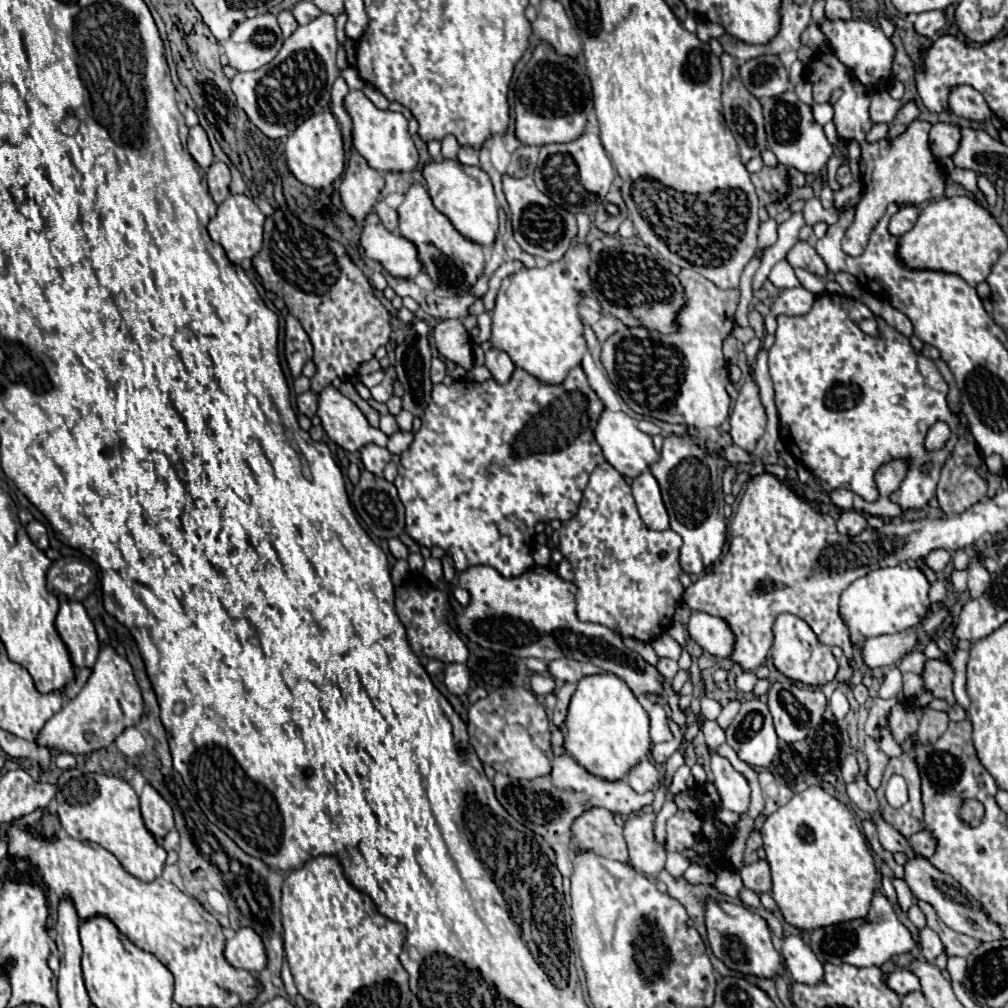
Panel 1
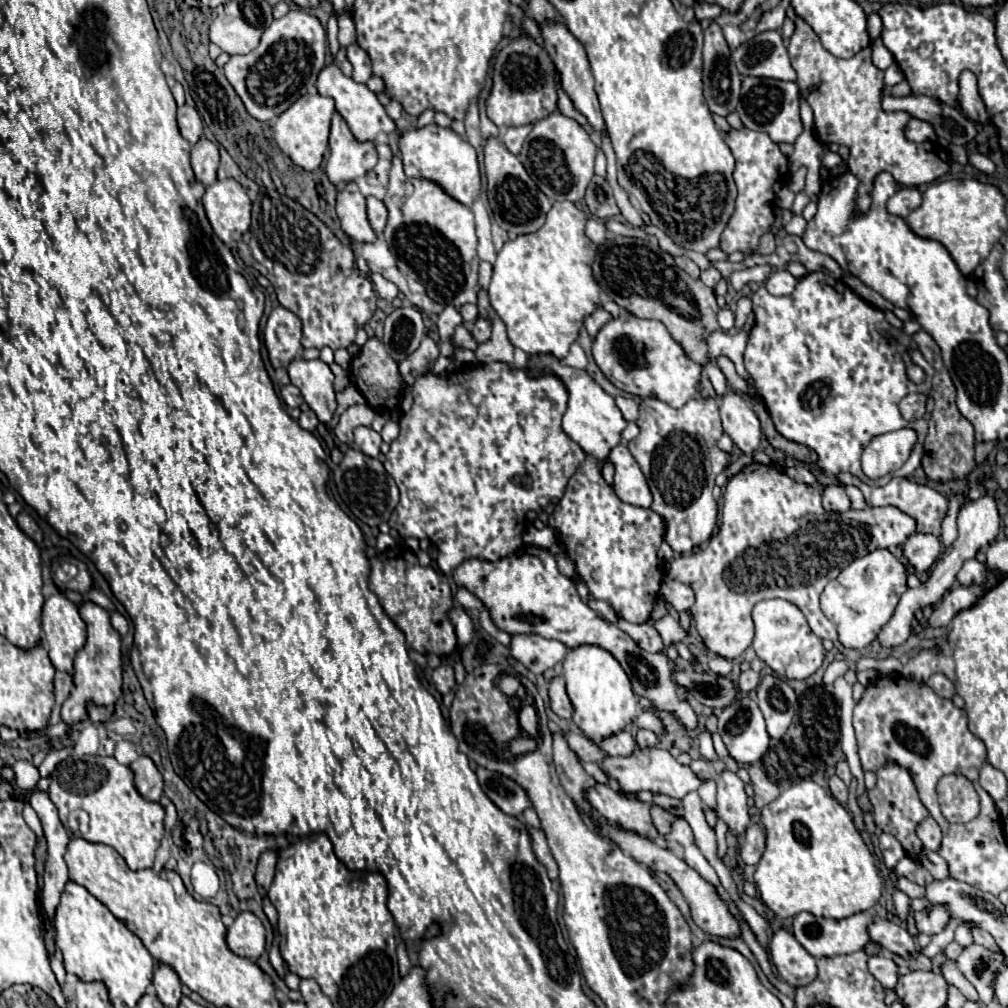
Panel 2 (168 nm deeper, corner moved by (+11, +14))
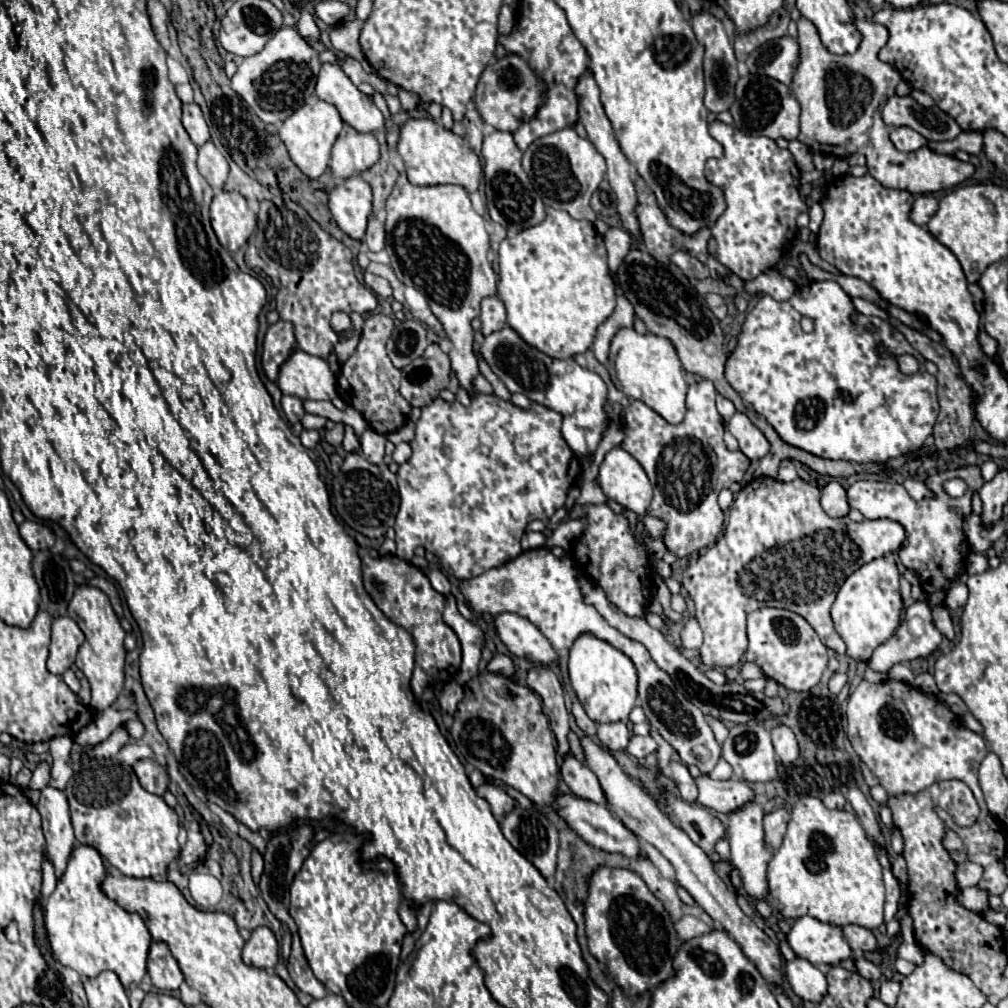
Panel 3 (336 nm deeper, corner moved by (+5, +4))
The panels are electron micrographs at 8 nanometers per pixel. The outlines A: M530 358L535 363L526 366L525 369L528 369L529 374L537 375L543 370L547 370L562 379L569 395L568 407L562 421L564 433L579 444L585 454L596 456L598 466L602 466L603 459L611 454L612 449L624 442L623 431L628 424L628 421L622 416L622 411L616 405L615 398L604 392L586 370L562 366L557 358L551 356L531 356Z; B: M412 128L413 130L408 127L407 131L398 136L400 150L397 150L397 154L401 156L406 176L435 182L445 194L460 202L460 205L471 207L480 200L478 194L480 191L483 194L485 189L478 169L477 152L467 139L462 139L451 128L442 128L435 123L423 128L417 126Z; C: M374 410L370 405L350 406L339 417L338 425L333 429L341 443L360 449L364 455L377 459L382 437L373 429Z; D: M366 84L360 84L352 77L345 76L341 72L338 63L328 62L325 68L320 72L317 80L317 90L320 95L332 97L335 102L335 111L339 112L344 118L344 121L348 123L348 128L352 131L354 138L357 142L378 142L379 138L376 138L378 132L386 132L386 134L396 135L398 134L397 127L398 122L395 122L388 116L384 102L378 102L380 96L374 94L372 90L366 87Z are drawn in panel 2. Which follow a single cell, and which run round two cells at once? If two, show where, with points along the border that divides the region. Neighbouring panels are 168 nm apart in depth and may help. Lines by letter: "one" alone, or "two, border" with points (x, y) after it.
A: one
B: one
C: two, border (371, 426), (359, 425), (352, 433), (352, 445)
D: one

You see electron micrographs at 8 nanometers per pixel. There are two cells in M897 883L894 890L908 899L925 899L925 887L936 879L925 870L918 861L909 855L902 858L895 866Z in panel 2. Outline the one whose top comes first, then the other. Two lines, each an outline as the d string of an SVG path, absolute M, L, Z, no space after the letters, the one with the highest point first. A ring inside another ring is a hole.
M906 855L906 857L902 858L900 862L896 864L895 873L923 887L928 886L928 884L936 880L928 870L925 870L918 861L914 861L909 855Z
M897 876L897 883L894 890L905 895L908 899L925 899L925 887L908 880L904 876Z

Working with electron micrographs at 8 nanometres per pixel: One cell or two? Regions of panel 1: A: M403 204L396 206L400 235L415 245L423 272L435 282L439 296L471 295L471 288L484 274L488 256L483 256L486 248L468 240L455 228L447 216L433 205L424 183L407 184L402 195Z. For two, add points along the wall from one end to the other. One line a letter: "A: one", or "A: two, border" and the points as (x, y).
A: one

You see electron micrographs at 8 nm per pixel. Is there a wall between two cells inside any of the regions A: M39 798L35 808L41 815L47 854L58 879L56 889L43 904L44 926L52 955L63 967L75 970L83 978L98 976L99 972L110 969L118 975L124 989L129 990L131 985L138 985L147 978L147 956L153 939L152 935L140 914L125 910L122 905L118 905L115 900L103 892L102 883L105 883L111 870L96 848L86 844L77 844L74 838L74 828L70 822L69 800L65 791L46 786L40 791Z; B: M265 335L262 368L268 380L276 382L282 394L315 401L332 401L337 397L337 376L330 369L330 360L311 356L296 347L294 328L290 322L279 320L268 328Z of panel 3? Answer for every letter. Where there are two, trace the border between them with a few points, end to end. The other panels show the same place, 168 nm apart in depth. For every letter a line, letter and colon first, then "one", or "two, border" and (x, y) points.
A: two, border (77, 844), (70, 851), (61, 875), (57, 877)
B: two, border (296, 347), (281, 362), (276, 381)

